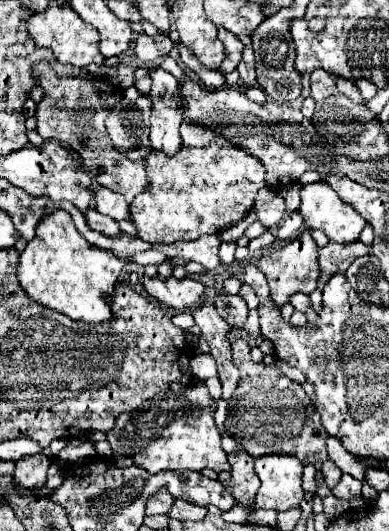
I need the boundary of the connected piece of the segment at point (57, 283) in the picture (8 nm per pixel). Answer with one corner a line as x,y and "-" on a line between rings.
54,211
52,215
46,215
38,223
36,237
28,241
26,249
22,251
20,265
18,265
18,281
36,303
48,309
60,311
74,321
102,323
102,321
112,319
112,309
106,299
112,297
122,267
126,263
160,265
166,259
181,266
188,262
179,257
166,257
160,251
146,251
130,259
120,259
112,251
104,251
104,249
90,245
74,227
70,213

